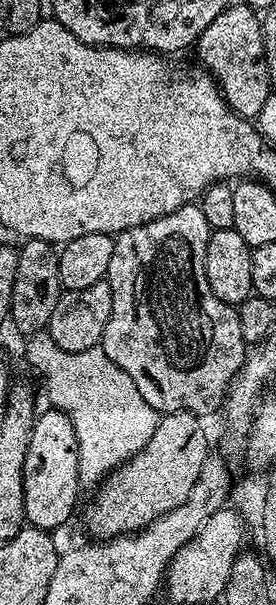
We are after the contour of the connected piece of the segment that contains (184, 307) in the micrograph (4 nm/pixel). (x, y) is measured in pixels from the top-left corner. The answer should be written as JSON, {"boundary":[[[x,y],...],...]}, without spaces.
{"boundary":[[[186,203],[181,209],[177,209],[165,217],[154,219],[145,225],[137,225],[128,231],[120,231],[118,235],[114,236],[113,258],[109,261],[106,278],[108,285],[113,289],[113,309],[109,317],[109,325],[105,325],[101,346],[109,357],[109,361],[113,361],[113,365],[125,369],[125,373],[129,373],[129,377],[133,377],[137,389],[141,389],[141,397],[145,397],[145,401],[149,401],[149,405],[153,405],[156,413],[188,411],[200,417],[207,417],[210,411],[215,411],[218,407],[220,410],[224,406],[232,381],[243,368],[243,360],[249,354],[249,344],[241,337],[238,310],[229,306],[225,301],[213,297],[213,289],[209,289],[209,281],[205,277],[205,249],[211,233],[212,229],[205,221],[205,213],[201,213],[201,209],[195,203]]]}

